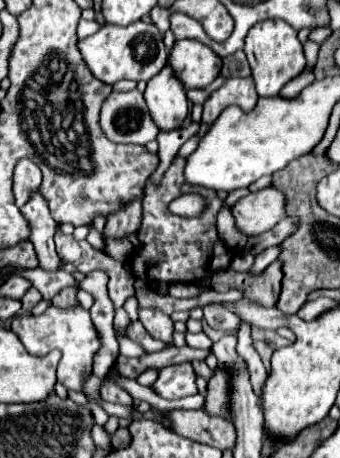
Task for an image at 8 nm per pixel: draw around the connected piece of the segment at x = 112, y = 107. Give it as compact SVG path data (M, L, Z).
M139 90L111 92L103 102L99 124L105 136L119 144L147 144L159 134Z

